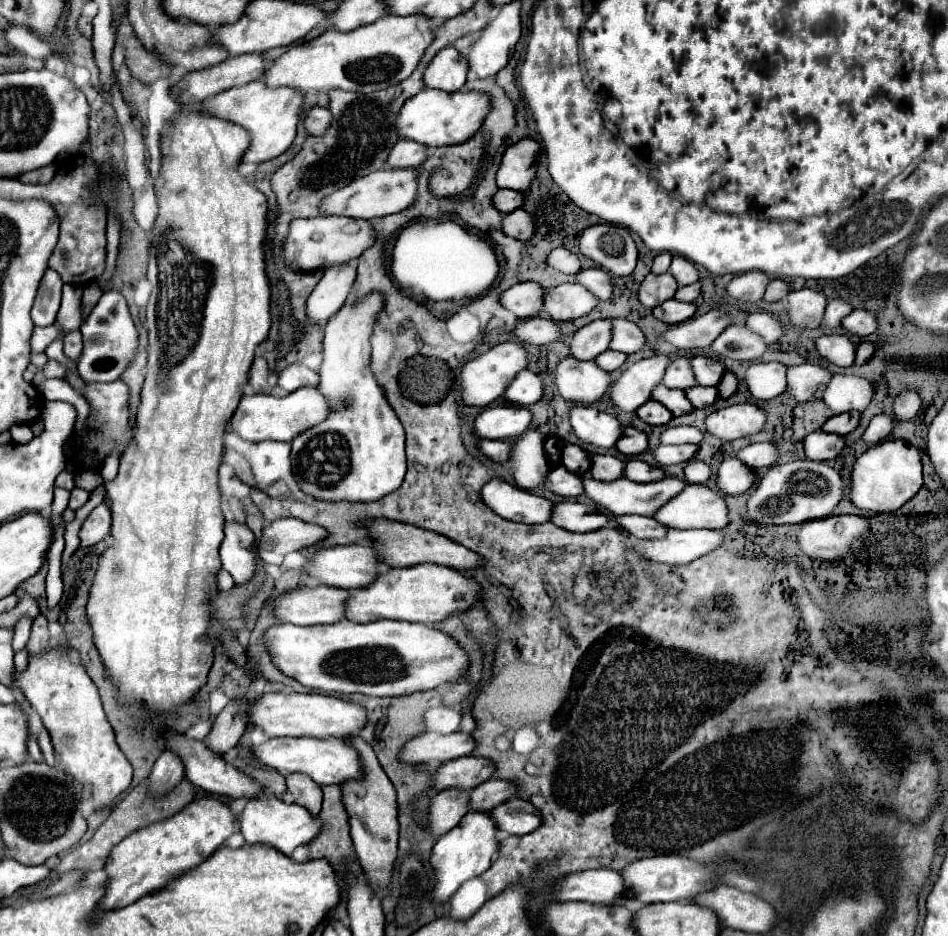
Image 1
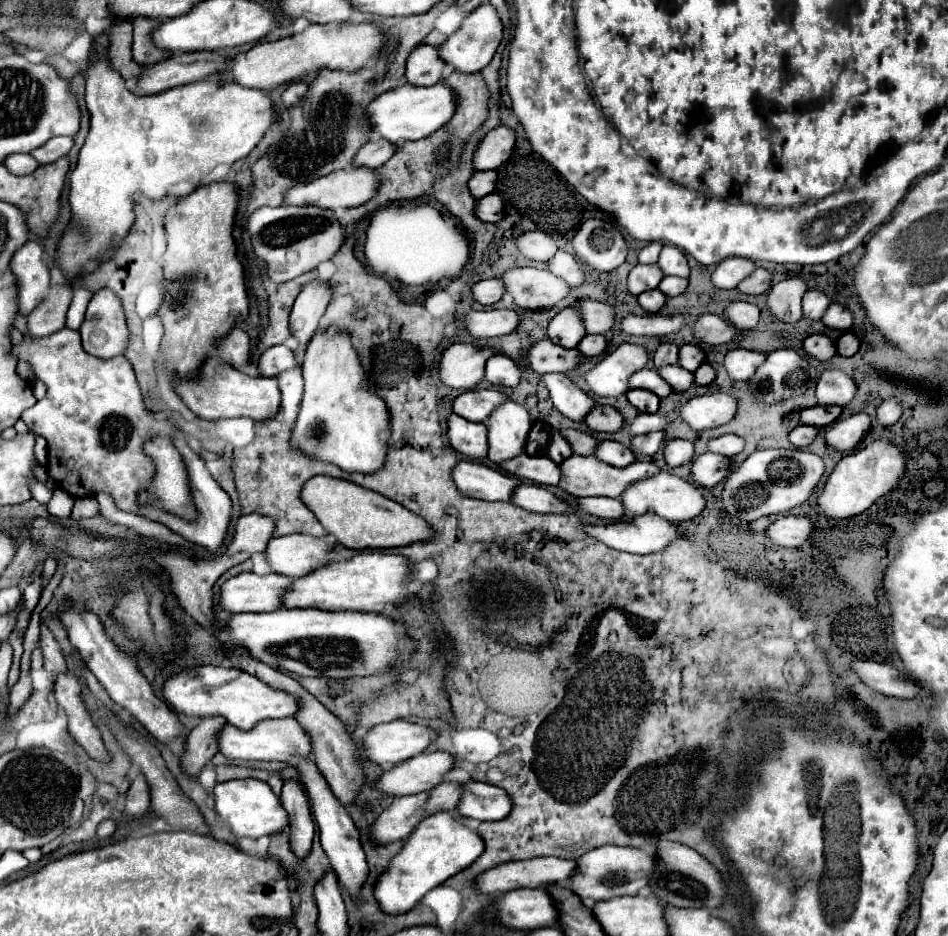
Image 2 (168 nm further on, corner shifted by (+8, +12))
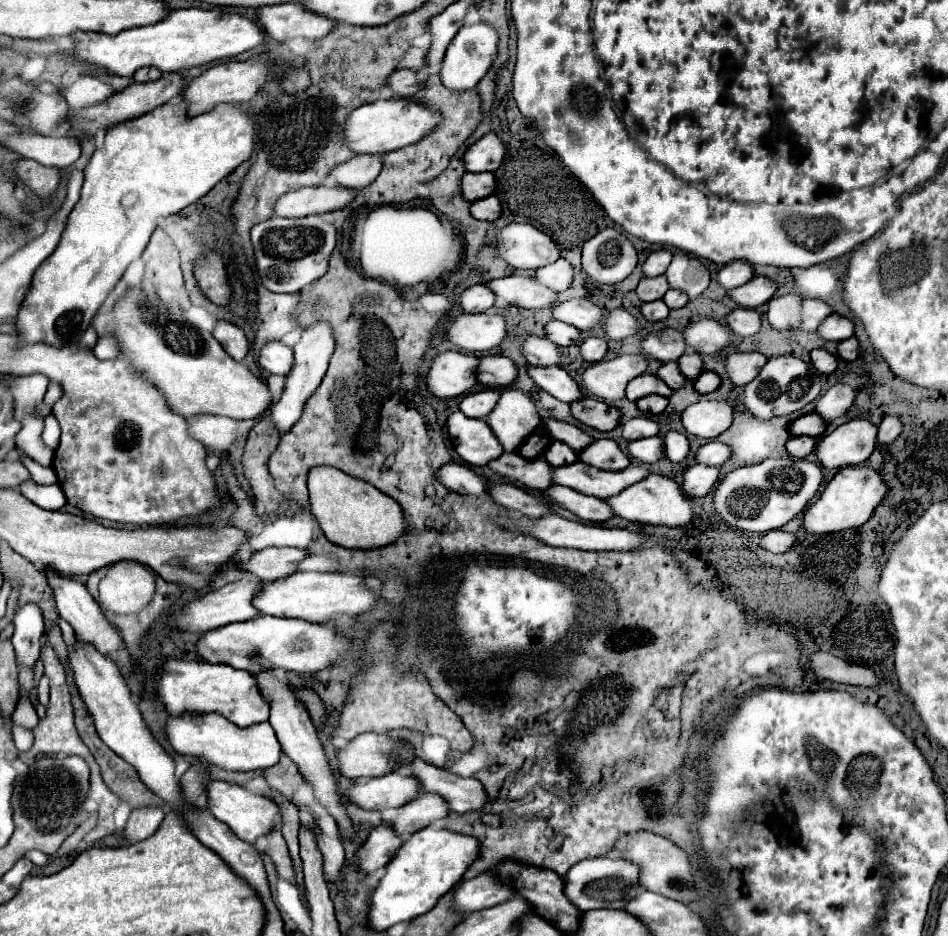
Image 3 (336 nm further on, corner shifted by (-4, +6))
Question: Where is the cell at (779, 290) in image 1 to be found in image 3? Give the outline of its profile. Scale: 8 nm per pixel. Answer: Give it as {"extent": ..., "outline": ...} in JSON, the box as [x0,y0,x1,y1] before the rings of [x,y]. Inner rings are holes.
{"extent":[728,277,776,309],"outline":[[[752,277],[748,283],[744,283],[744,287],[736,287],[732,291],[728,291],[728,295],[740,307],[756,309],[756,307],[768,303],[774,297],[774,291],[776,291],[776,283],[772,279]]]}

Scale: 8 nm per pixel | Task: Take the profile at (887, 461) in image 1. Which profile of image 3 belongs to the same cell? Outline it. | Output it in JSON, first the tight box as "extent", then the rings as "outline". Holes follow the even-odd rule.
{"extent":[802,465,884,533],"outline":[[[866,465],[842,467],[828,481],[818,501],[806,509],[802,519],[802,529],[808,533],[836,533],[836,531],[860,527],[870,519],[880,499],[884,499],[884,483],[880,483],[880,475],[876,475],[872,467]]]}

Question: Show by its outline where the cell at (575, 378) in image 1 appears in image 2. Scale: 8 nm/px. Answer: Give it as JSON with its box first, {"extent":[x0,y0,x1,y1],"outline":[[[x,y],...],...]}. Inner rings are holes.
{"extent":[528,339,580,373],"outline":[[[550,339],[538,341],[528,353],[530,367],[540,373],[566,373],[580,365],[580,351],[578,349],[564,349]]]}

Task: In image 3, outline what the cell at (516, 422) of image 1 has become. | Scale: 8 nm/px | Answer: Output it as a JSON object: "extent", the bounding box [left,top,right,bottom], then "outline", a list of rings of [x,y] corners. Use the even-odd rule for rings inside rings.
{"extent":[460,389,498,419],"outline":[[[486,389],[486,391],[478,391],[478,393],[470,393],[460,401],[460,411],[468,417],[476,417],[476,419],[486,419],[488,413],[492,411],[492,407],[496,405],[498,399],[498,391],[494,389]]]}

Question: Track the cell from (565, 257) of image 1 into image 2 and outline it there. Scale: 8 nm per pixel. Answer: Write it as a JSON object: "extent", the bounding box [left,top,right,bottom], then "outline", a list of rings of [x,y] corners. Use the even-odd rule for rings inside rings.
{"extent":[518,231,558,261],"outline":[[[530,231],[518,237],[518,249],[526,259],[532,261],[550,261],[556,255],[558,247],[550,235],[544,231]]]}

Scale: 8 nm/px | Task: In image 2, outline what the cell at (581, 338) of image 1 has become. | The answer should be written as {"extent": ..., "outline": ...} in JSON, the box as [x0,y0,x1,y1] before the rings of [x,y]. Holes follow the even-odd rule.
{"extent":[548,309,586,349],"outline":[[[564,309],[560,311],[548,325],[548,337],[550,341],[554,341],[560,347],[566,349],[574,349],[578,347],[578,343],[582,341],[582,337],[586,337],[586,327],[582,321],[582,315],[578,309]]]}

